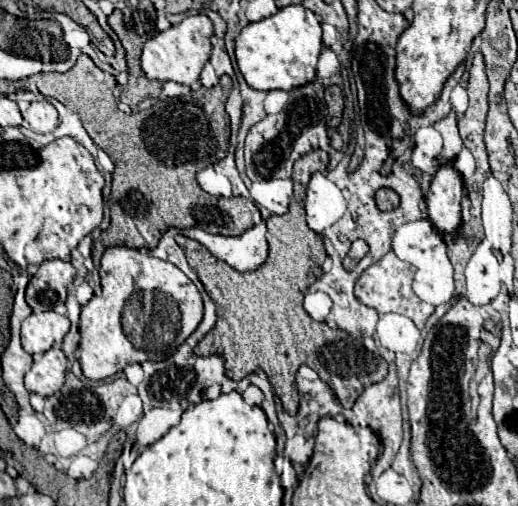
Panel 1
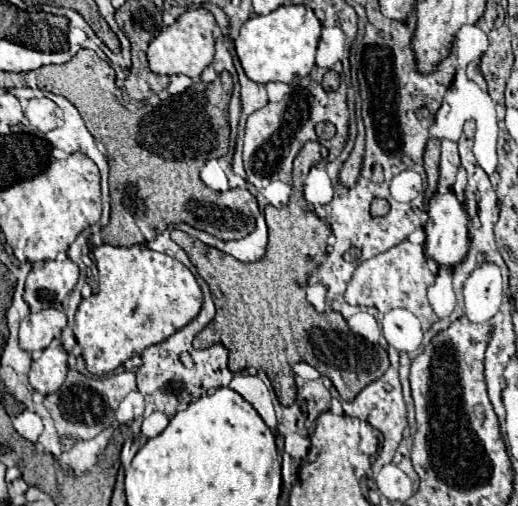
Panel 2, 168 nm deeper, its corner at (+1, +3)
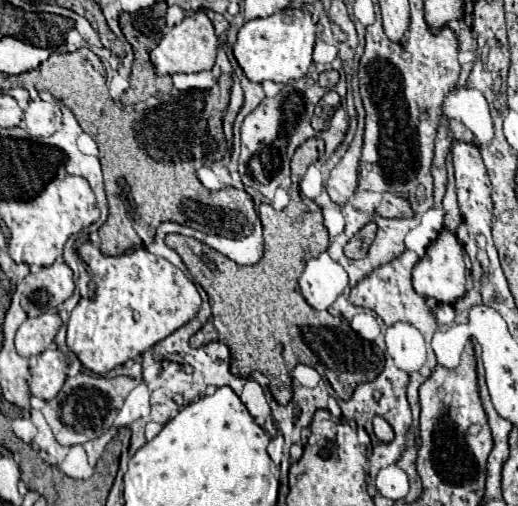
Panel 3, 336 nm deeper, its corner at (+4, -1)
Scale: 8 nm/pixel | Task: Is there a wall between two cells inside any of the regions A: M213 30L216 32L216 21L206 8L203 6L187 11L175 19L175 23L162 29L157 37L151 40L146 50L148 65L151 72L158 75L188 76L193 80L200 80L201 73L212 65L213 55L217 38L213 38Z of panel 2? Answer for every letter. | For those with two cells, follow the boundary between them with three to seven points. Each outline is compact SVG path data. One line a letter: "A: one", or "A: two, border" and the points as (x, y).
A: one

